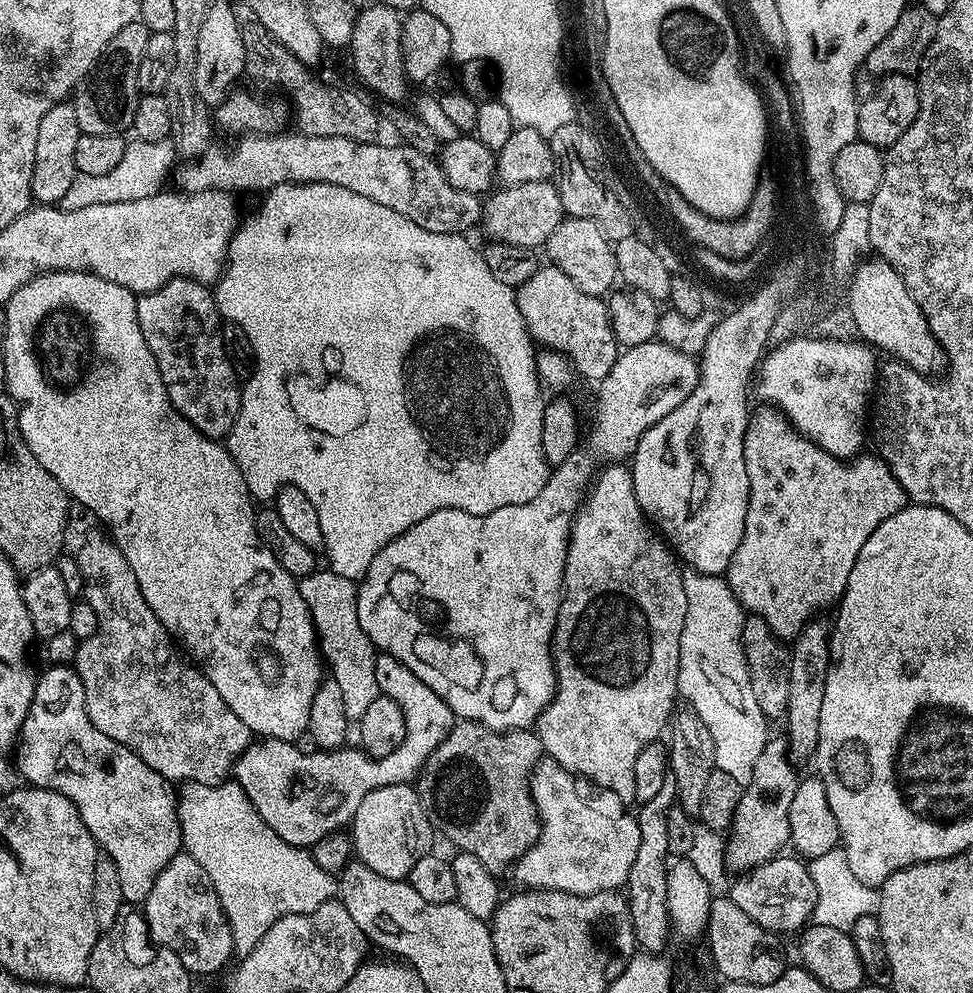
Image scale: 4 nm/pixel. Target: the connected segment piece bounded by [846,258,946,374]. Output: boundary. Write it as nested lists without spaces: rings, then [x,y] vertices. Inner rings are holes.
[[[872,258],[869,264],[860,262],[851,277],[847,296],[847,311],[852,311],[850,320],[856,324],[861,341],[867,342],[881,353],[893,352],[897,361],[908,364],[914,372],[936,374],[945,367],[946,353],[937,342],[924,317],[924,311],[904,284],[903,276],[894,275],[892,265],[880,258]],[[892,279],[891,296],[884,283]]]

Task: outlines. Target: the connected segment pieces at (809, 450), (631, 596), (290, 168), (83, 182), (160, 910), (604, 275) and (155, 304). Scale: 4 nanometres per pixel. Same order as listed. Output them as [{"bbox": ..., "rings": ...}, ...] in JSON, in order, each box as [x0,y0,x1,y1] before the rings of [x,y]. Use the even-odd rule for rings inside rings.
[{"bbox":[726,406,906,642],"rings":[[[760,406],[749,415],[744,453],[750,478],[746,530],[728,563],[726,583],[745,613],[763,618],[774,635],[788,642],[809,620],[819,617],[823,608],[831,609],[844,595],[858,550],[866,546],[866,538],[886,518],[906,506],[906,497],[898,478],[879,455],[832,456],[802,435],[791,420],[768,406]]]},{"bbox":[534,462,690,802],"rings":[[[620,462],[609,463],[595,477],[594,483],[589,487],[580,505],[576,519],[572,521],[572,539],[568,541],[568,553],[564,563],[564,594],[560,601],[556,628],[552,632],[551,649],[552,662],[556,666],[556,691],[552,693],[552,701],[544,705],[542,714],[534,725],[534,731],[540,737],[540,746],[546,753],[547,759],[558,762],[569,774],[577,778],[585,776],[586,779],[593,780],[598,787],[609,788],[615,799],[625,802],[635,801],[636,798],[634,762],[638,758],[638,754],[642,754],[642,746],[661,739],[662,733],[669,727],[674,715],[672,703],[678,700],[676,683],[680,673],[680,639],[688,609],[686,598],[690,594],[686,584],[684,588],[684,576],[680,573],[679,567],[681,568],[681,565],[678,563],[673,549],[661,539],[657,529],[649,523],[640,508],[638,498],[634,494],[631,467]]]},{"bbox":[175,134,481,234],"rings":[[[244,134],[232,149],[213,143],[199,157],[175,169],[175,187],[186,193],[218,190],[241,194],[258,188],[277,188],[279,184],[333,184],[346,186],[346,190],[370,198],[370,202],[390,206],[390,210],[434,234],[464,234],[467,228],[480,223],[481,197],[450,186],[433,157],[419,153],[406,143],[361,142],[345,136],[288,135]]]},{"bbox":[59,138,178,212],"rings":[[[135,138],[128,140],[122,162],[107,174],[79,174],[73,178],[69,190],[60,200],[59,207],[65,212],[82,210],[82,206],[98,206],[112,202],[134,202],[138,198],[150,198],[165,187],[164,182],[173,175],[178,155],[169,139],[162,142],[142,142]]]},{"bbox":[142,850,233,977],"rings":[[[181,850],[177,856],[170,858],[170,862],[166,862],[166,870],[162,870],[158,878],[154,878],[154,886],[142,905],[142,915],[153,940],[160,947],[169,948],[174,954],[178,954],[182,966],[186,966],[190,974],[195,974],[197,977],[208,976],[211,972],[218,971],[228,959],[233,959],[232,931],[222,902],[206,870],[202,870],[202,866],[198,866],[198,862],[194,862],[194,858],[188,852]]]},{"bbox":[547,218,617,297],"rings":[[[565,218],[554,230],[554,234],[550,234],[547,252],[552,259],[549,260],[551,267],[562,270],[562,274],[566,274],[566,278],[570,278],[570,282],[574,282],[578,290],[591,296],[603,297],[617,287],[616,250],[613,241],[594,222]]]},{"bbox":[136,276,242,437],"rings":[[[179,276],[158,290],[137,295],[136,309],[142,338],[158,362],[170,402],[203,436],[227,437],[238,418],[242,384],[228,359],[222,317],[209,285]]]}]

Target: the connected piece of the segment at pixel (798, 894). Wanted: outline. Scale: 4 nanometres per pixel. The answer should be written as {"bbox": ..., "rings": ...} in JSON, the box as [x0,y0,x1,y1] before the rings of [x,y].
{"bbox":[726,854,818,934],"rings":[[[781,854],[733,879],[736,881],[733,882],[732,889],[727,889],[726,895],[734,902],[734,906],[742,909],[748,917],[754,918],[754,922],[758,922],[758,926],[766,931],[796,934],[812,920],[812,911],[818,898],[812,873],[813,869],[803,859],[792,854]]]}

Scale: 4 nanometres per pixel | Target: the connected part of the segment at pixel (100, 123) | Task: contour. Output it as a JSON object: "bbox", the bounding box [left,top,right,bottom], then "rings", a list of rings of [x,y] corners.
{"bbox":[74,20,150,134],"rings":[[[140,20],[122,26],[106,50],[96,59],[96,65],[86,73],[74,92],[78,126],[86,134],[124,134],[131,129],[134,122],[134,110],[138,110],[141,98],[138,86],[138,62],[146,48],[150,33],[148,27]]]}

